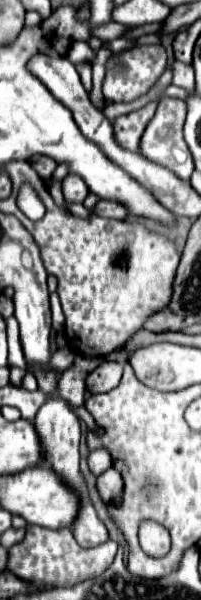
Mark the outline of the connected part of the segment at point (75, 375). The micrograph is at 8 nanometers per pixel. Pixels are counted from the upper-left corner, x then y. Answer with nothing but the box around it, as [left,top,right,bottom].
[57,356,103,406]

